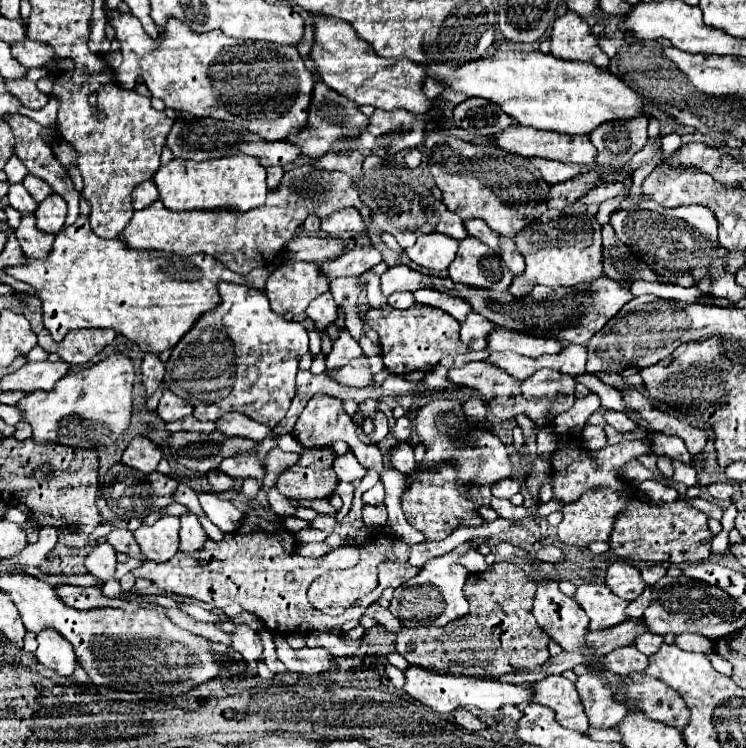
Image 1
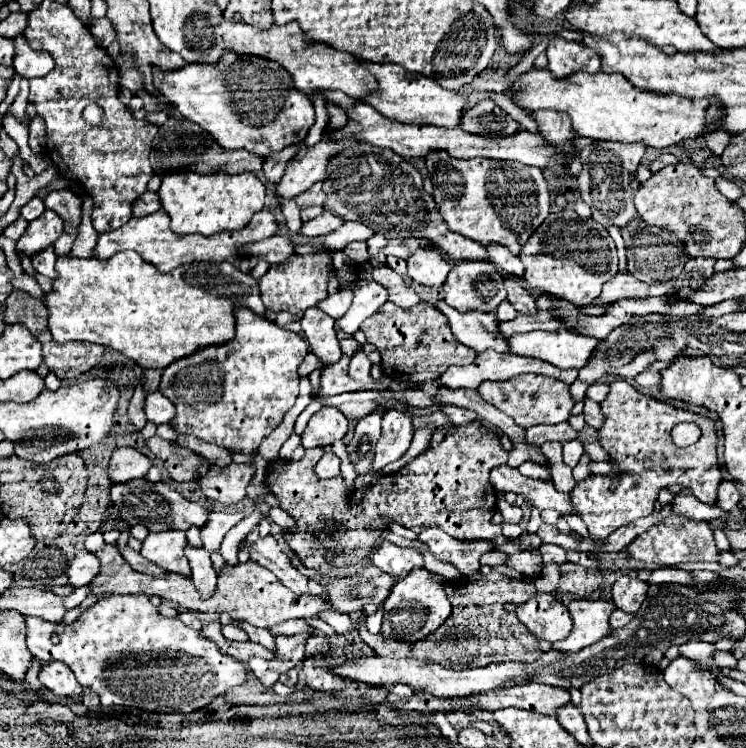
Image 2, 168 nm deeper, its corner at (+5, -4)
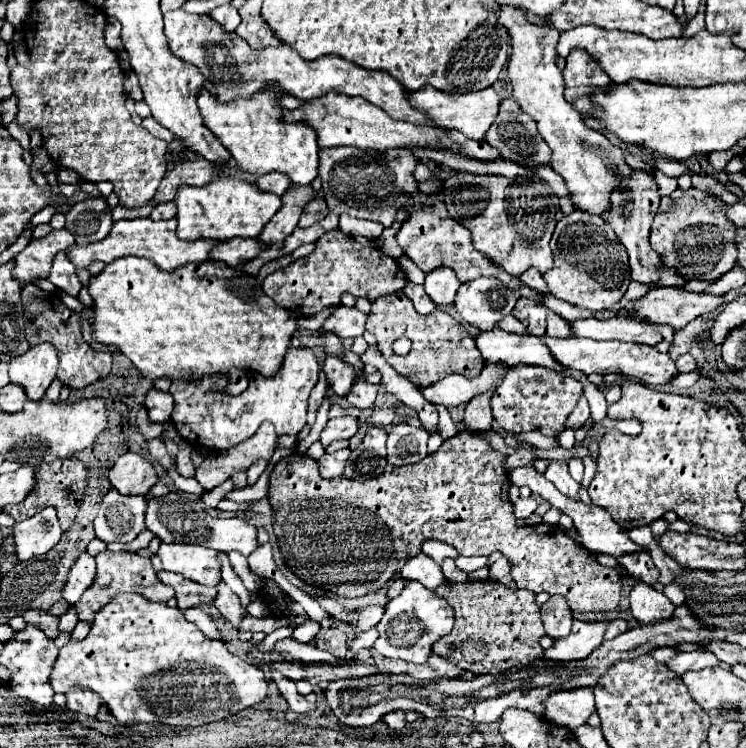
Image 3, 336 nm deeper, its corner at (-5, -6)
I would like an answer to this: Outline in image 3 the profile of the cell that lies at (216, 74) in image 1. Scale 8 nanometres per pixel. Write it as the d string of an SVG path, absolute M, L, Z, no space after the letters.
M203 90L197 98L197 104L205 126L221 140L221 144L229 150L235 164L243 172L251 172L257 176L281 172L289 176L291 184L307 186L319 176L317 136L315 130L307 124L285 124L281 120L281 106L275 102L277 94L283 92L265 90L257 92L251 100L221 104L207 90Z

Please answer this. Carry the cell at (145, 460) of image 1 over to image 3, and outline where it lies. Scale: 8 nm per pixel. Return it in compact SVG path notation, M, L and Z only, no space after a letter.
M123 454L109 470L109 482L121 494L145 496L159 480L153 464L139 454Z

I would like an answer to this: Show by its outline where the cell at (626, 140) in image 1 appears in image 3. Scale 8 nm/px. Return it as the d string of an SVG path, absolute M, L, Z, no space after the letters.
M639 170L633 172L633 176L631 176L631 180L627 180L627 184L629 184L627 190L611 194L611 210L607 210L603 218L607 218L607 224L611 224L617 238L621 240L621 244L629 252L631 278L635 282L653 286L653 284L659 282L661 268L663 268L661 258L657 256L657 252L649 244L651 220L653 220L653 216L659 208L659 188L657 188L657 182L651 176L647 176L645 172L639 172Z

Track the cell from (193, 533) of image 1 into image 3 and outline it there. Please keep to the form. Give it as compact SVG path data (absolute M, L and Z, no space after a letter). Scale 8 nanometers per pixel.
M221 582L221 584L217 586L217 590L219 590L219 594L217 594L217 598L215 598L213 604L219 608L221 616L223 616L227 622L231 622L233 628L239 628L239 626L241 626L241 620L247 616L247 610L241 608L241 602L239 602L237 594L233 594L233 592L227 588L225 582Z

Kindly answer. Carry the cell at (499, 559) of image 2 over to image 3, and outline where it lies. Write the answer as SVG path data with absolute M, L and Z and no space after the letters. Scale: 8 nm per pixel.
M457 556L455 558L455 566L459 570L467 572L467 574L477 570L477 568L481 568L481 566L485 566L485 564L487 564L487 558L467 558L467 556Z

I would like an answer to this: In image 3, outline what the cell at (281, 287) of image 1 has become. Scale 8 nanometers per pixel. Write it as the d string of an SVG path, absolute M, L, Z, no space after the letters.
M337 228L325 232L307 258L299 258L289 266L269 274L263 282L263 292L281 308L287 308L295 316L303 318L313 316L323 308L339 306L343 292L373 302L381 294L401 290L405 282L409 280L395 258L389 258L377 244L359 244L353 236L347 236Z

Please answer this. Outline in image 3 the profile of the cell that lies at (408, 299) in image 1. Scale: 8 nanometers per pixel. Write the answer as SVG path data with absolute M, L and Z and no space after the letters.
M407 284L405 288L403 288L403 294L407 296L407 298L411 298L411 302L415 304L415 310L419 312L419 314L423 314L423 316L427 316L427 314L431 314L431 312L435 312L435 304L433 304L433 300L425 294L425 290L423 290L423 286L417 286L417 284Z

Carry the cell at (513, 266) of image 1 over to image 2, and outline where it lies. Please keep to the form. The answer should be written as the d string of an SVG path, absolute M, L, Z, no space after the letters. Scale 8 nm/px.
M509 274L509 278L505 278L505 290L507 290L507 300L515 306L517 312L523 312L523 314L535 314L537 312L535 296L529 294L521 286L521 278Z

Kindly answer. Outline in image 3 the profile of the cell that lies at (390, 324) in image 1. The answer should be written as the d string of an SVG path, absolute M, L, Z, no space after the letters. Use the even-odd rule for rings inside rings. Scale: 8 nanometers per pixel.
M403 292L379 296L373 302L371 314L367 318L367 330L377 338L377 348L385 356L385 360L401 376L405 376L419 388L425 388L449 374L463 374L467 378L475 378L485 366L483 356L477 352L475 340L455 318L451 318L447 312L441 310L435 310L435 314L431 316L419 316L411 300ZM399 336L409 336L409 340L413 342L413 348L407 356L395 356L391 348L391 344Z

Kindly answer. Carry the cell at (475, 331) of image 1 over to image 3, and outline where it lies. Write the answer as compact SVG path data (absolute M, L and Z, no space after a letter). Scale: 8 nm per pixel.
M615 316L609 320L597 318L577 320L571 324L571 328L573 336L585 336L593 340L623 340L623 342L641 342L649 346L657 346L663 340L661 332L657 332L649 324L623 316Z

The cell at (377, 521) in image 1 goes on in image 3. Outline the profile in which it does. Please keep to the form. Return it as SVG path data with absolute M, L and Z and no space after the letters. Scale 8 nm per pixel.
M447 558L447 560L441 564L441 570L443 570L443 576L445 576L447 580L451 580L451 582L465 582L465 580L469 580L469 576L467 576L465 572L461 572L451 558Z

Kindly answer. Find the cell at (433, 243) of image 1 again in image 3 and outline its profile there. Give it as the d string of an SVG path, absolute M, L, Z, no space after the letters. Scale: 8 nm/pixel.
M437 268L425 278L425 292L441 308L453 304L459 286L461 282L457 280L455 272L451 272L451 268Z

